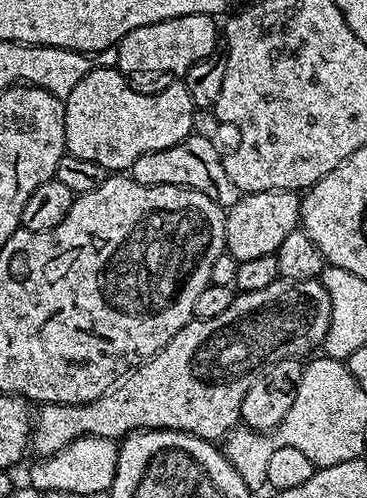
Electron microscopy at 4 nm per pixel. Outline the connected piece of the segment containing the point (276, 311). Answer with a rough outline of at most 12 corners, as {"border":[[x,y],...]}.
{"border":[[320,279],[190,320],[90,404],[40,405],[32,451],[151,428],[220,441],[250,380],[324,345]]}

